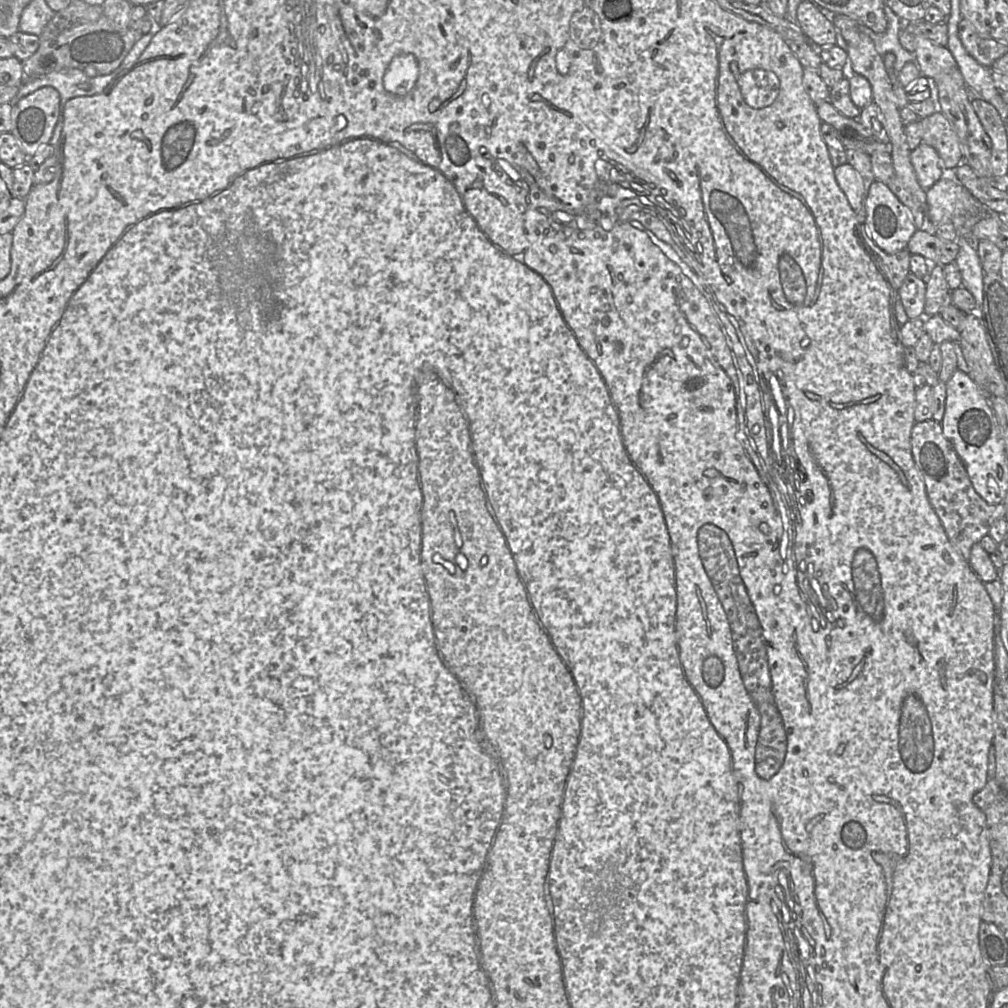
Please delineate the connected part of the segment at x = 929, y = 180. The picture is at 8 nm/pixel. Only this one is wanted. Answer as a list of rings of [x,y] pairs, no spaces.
[[[924,142],[911,150],[910,161],[915,171],[917,181],[924,190],[929,189],[949,173],[945,169],[937,151]]]

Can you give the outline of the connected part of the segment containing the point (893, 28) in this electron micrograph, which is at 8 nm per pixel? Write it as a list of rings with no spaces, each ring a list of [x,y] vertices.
[[[885,6],[887,28],[883,33],[870,31],[878,52],[881,55],[892,53],[895,56],[894,70],[898,75],[908,62],[915,61],[914,52],[909,52],[900,44],[899,35],[903,29],[903,22],[889,7]]]

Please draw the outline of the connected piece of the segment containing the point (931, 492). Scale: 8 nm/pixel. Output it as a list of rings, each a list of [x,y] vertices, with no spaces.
[[[926,420],[914,423],[910,431],[910,448],[913,460],[923,479],[929,505],[938,517],[948,543],[957,554],[968,561],[972,547],[988,535],[988,532],[995,521],[1005,518],[1006,508],[1004,504],[989,504],[976,493],[964,463],[952,443],[943,433],[941,422]]]

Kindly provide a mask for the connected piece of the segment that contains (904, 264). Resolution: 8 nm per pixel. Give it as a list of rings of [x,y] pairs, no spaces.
[[[869,242],[870,250],[876,262],[894,290],[898,290],[910,273],[911,253],[907,249],[895,253],[886,253]]]

